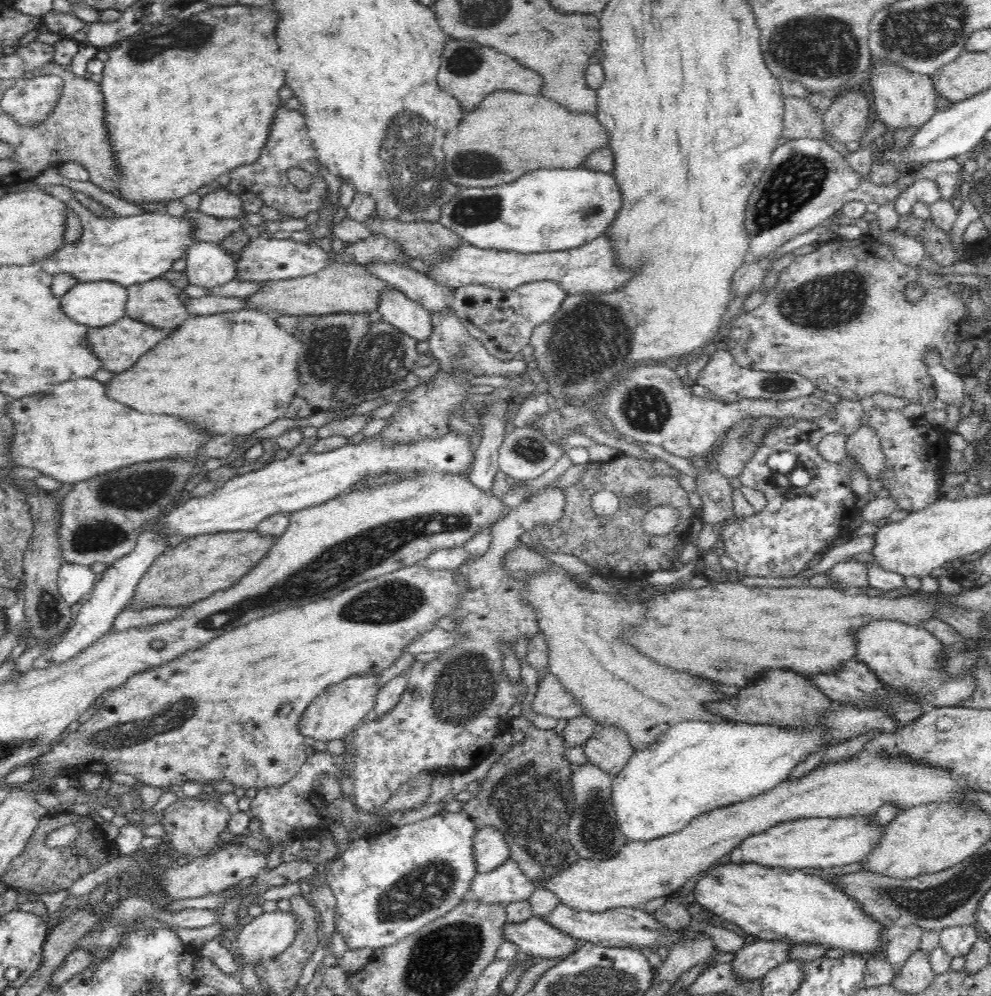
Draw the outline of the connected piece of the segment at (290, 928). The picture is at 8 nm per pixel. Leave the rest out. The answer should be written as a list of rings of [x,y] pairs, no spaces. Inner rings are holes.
[[[266,912],[260,916],[252,918],[249,924],[240,928],[234,945],[238,948],[238,958],[235,961],[241,968],[244,964],[255,965],[258,960],[266,960],[272,958],[289,948],[294,942],[296,933],[299,930],[301,922],[290,912]]]

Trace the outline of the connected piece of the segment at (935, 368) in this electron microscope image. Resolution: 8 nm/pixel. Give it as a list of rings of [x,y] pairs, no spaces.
[[[926,350],[923,353],[923,362],[926,362],[927,371],[933,378],[937,398],[947,404],[961,406],[964,398],[962,377],[948,370],[942,363],[939,351]]]

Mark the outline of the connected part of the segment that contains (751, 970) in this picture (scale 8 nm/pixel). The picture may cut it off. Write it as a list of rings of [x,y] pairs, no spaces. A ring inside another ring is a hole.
[[[757,940],[753,944],[747,943],[734,953],[735,958],[731,962],[733,974],[739,980],[758,980],[769,970],[787,961],[787,954],[792,945],[795,944],[793,942],[780,942],[779,940]]]

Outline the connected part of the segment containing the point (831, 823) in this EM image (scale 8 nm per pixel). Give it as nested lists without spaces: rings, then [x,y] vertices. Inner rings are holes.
[[[875,813],[864,816],[824,816],[786,820],[743,840],[739,844],[742,862],[806,871],[811,868],[830,869],[833,866],[861,861],[877,845],[883,831],[883,826],[872,825],[868,821]]]

